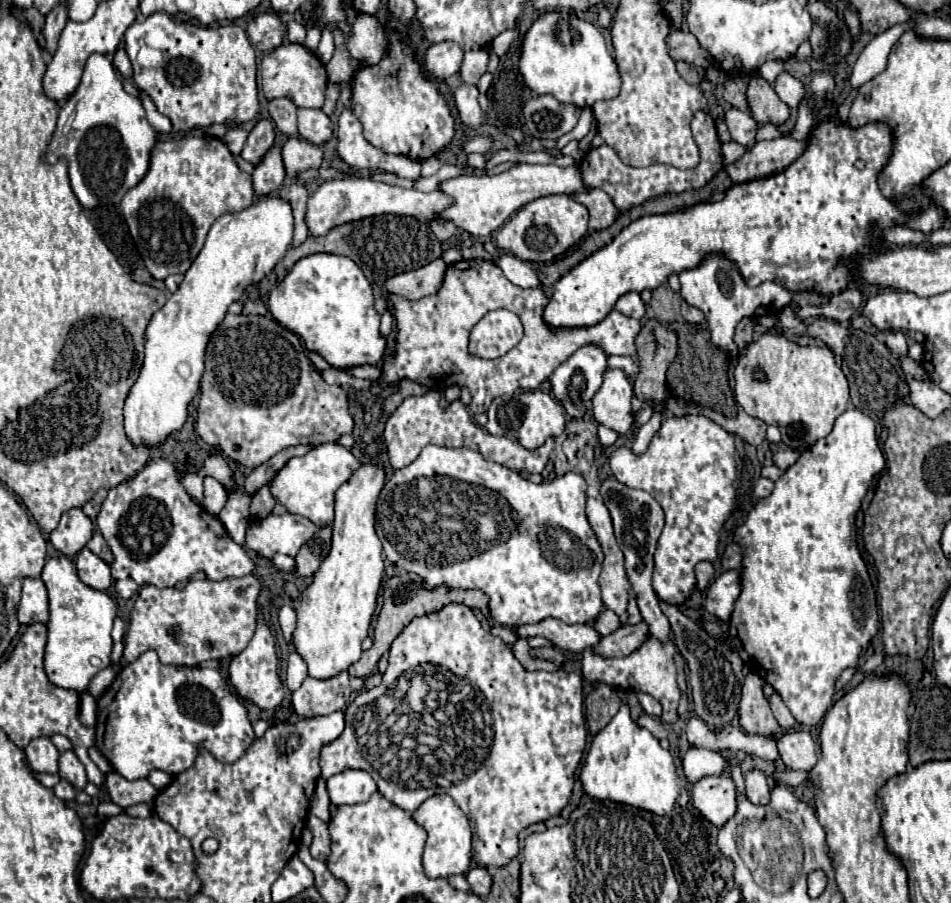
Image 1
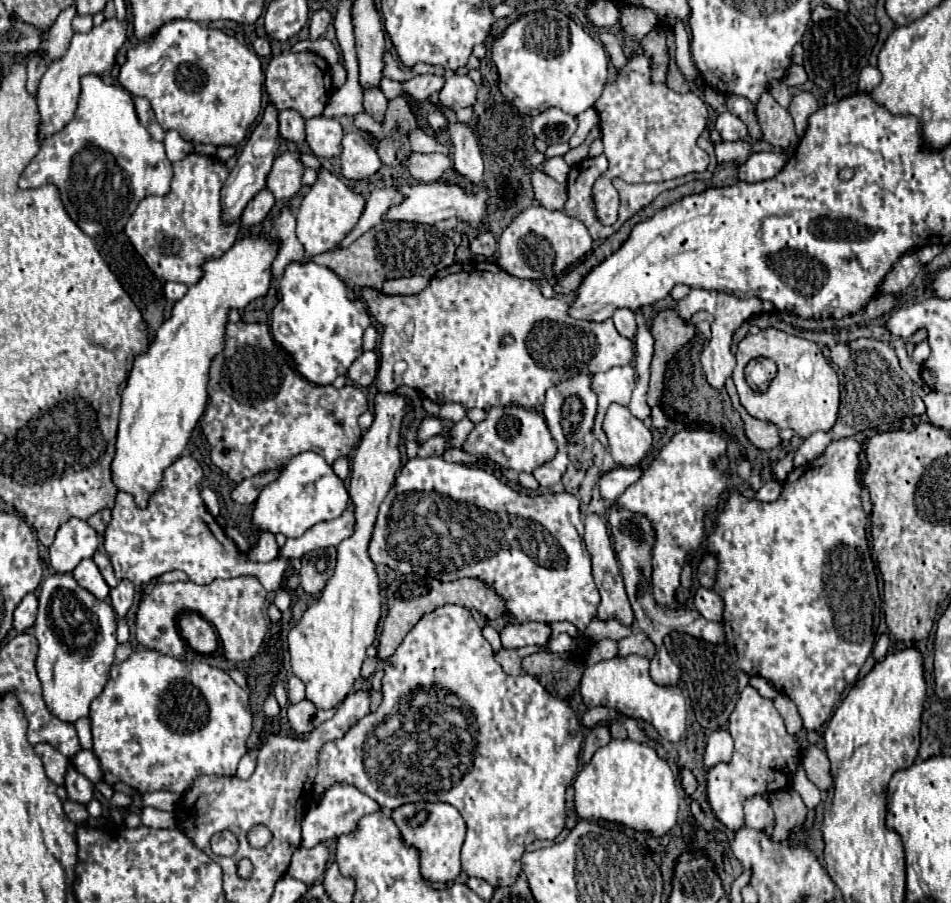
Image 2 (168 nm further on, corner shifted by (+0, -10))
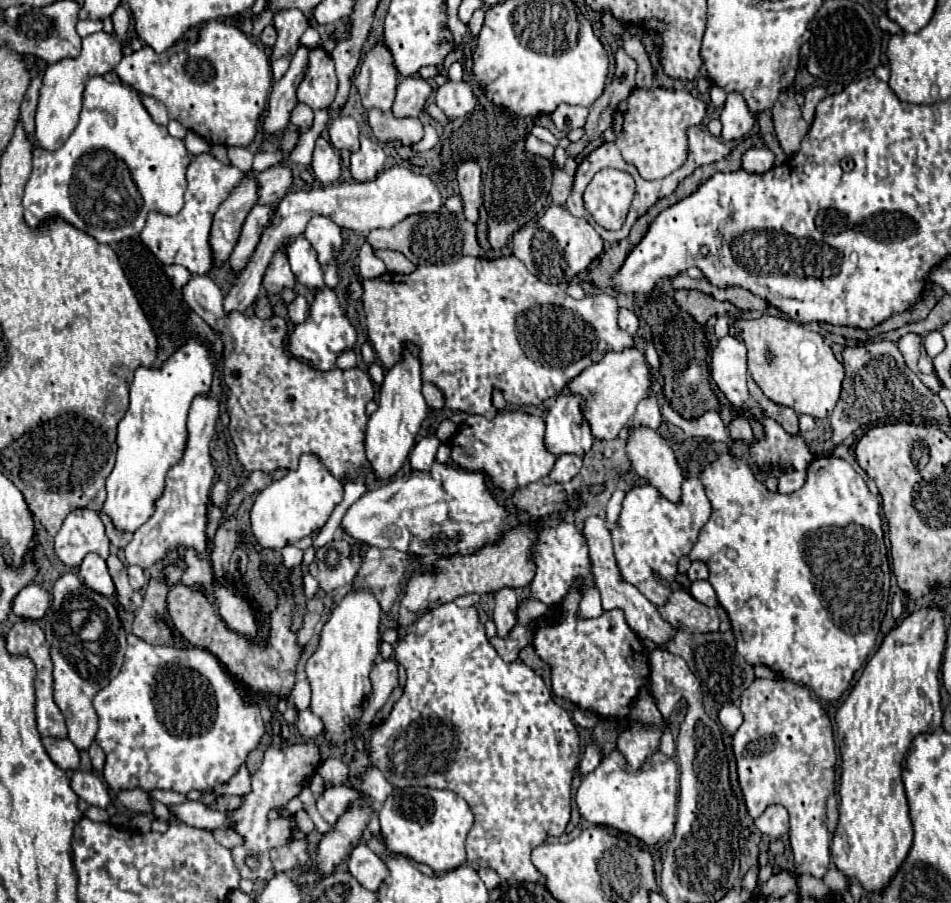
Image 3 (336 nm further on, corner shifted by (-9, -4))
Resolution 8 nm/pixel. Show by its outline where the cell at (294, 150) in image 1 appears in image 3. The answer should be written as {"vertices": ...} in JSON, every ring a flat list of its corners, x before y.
{"vertices":[[272,165,258,175,258,205,276,205,292,185,292,171,288,165]]}

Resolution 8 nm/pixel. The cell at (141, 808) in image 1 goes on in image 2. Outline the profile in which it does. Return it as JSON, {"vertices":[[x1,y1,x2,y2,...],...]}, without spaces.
{"vertices":[[153,807,141,809,141,823,147,825,147,827,155,827,155,829,175,829,177,827,175,813,159,811,159,809,153,809]]}

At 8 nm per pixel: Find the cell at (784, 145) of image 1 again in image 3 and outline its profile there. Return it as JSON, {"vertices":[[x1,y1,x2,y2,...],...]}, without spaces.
{"vertices":[[766,147,762,149,748,149,742,155,742,169,746,173,766,173,774,165,774,153]]}

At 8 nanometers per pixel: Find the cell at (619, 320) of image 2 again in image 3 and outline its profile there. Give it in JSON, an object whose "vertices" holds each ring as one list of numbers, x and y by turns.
{"vertices":[[620,309,618,325,620,325,620,327,626,331,626,333,634,335,634,333,638,331,638,317,636,317,632,311,628,311,628,309]]}

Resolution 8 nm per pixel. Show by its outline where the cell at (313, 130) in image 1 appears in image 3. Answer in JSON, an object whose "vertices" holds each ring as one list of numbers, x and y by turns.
{"vertices":[[336,117,328,125,328,137,330,143,336,149,348,149,348,151,358,151,360,141,358,141,358,123,352,117]]}

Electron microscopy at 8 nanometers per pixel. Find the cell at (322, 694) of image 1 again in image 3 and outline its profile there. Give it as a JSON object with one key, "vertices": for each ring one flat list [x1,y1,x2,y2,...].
{"vertices":[[310,709,298,713,298,721,296,727,300,731,300,735,304,739,316,739,322,735,322,721,318,721,318,717,314,717,314,713,310,713]]}

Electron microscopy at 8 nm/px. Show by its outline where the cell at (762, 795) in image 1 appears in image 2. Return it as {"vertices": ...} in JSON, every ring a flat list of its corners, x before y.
{"vertices":[[753,795,751,799,747,799,745,825,759,831,769,831,773,827,773,809,765,795]]}

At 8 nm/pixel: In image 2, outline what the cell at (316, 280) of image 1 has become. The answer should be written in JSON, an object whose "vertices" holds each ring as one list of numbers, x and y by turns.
{"vertices":[[291,263,291,265,285,269,283,279,281,279,281,301,275,305,275,309,273,309,273,313,271,313,271,333,273,333,273,339,277,339,277,343,279,343,281,347,285,347,285,351,289,351,289,355,293,357,293,361,295,361,295,365,297,365,297,371,299,371,305,379,309,379,309,381,315,383,315,385,329,385,329,383,333,383,339,375,345,375,347,369,351,367,351,363,363,353,363,333,365,333,365,329,367,329,369,325,371,325,371,315,369,315,365,303,363,303,361,299,351,299,345,281,343,281,335,271,331,271,329,267,323,267,323,265,317,265,317,263,305,263,305,265,303,265,303,263]]}

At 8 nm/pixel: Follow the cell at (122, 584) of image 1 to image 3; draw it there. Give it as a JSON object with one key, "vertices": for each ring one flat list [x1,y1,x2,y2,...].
{"vertices":[[136,565,128,567,128,577,130,577,130,585,132,585,134,591,140,591,148,583,148,577,146,577,144,569,142,567,136,567]]}

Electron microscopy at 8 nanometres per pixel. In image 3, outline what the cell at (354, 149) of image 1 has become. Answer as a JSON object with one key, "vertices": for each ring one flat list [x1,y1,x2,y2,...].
{"vertices":[[362,135,360,137,360,151,352,153,350,173,356,181,372,181,384,167,384,149,374,139]]}

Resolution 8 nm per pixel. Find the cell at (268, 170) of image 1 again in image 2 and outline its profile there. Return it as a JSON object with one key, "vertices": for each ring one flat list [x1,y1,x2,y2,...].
{"vertices":[[267,187,261,189,261,191,247,203,247,207,243,209,243,213,241,213,241,223,245,223,245,227,251,227,251,225,261,223,273,205,275,205,273,193,271,193]]}

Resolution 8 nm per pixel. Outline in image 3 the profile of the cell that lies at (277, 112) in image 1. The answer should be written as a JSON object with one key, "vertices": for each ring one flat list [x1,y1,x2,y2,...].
{"vertices":[[298,103,298,105,294,107,294,111,292,111,292,117,290,117,290,121,292,121,300,131,308,131,308,129,312,127,312,119,314,119,314,111,312,111,308,105,304,105,304,103]]}

